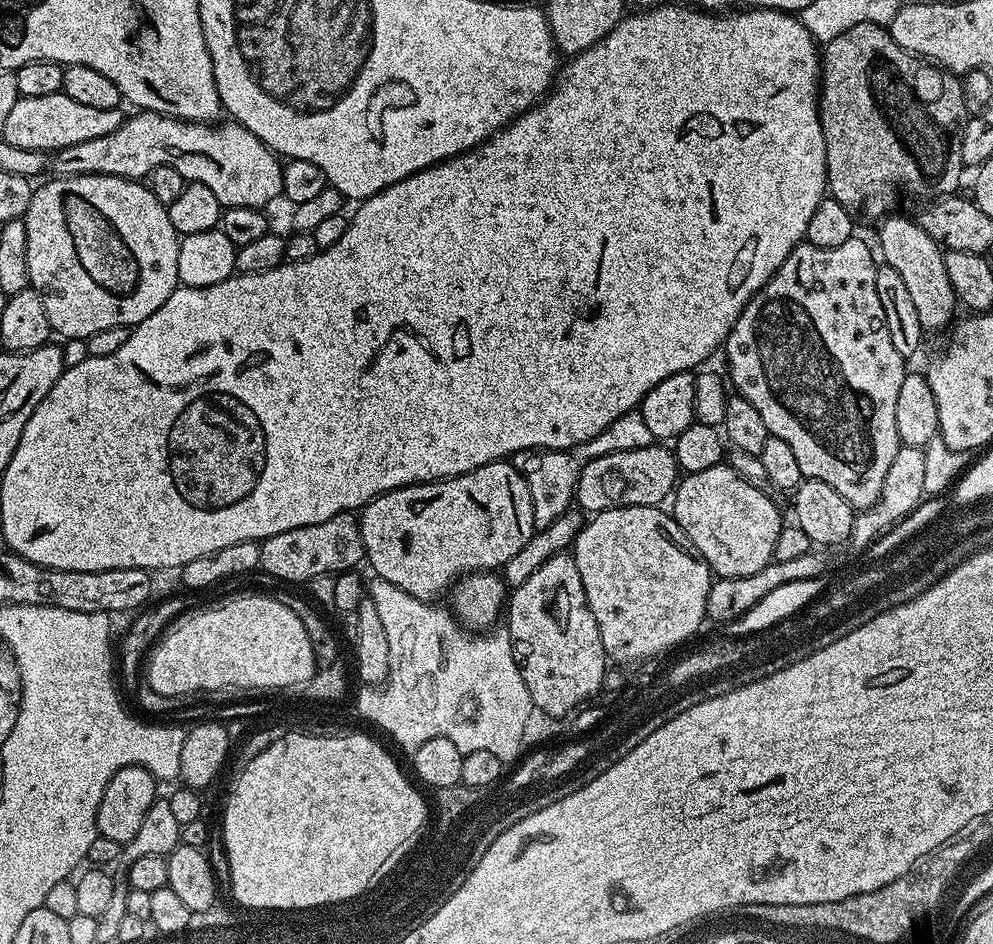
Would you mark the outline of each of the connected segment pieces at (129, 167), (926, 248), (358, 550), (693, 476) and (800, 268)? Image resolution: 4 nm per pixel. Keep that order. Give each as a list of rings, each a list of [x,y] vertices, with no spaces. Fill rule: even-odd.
[[[137,111],[129,115],[118,130],[102,134],[102,138],[90,138],[90,142],[78,142],[78,146],[66,146],[51,153],[50,172],[57,176],[81,176],[82,174],[106,174],[121,176],[127,180],[143,181],[158,166],[174,166],[182,174],[185,182],[210,186],[210,191],[218,197],[224,208],[246,206],[263,209],[282,193],[282,164],[275,152],[258,139],[250,130],[235,122],[195,124],[189,120],[179,120],[173,116],[163,116],[157,112]]]
[[[889,215],[879,221],[879,255],[883,263],[898,270],[898,275],[902,277],[902,282],[906,285],[910,298],[918,310],[918,322],[925,333],[940,332],[953,323],[952,315],[955,314],[956,308],[958,309],[956,295],[946,274],[945,249],[941,248],[934,238],[930,238],[930,234],[926,234],[926,230],[922,230],[922,226],[915,219],[907,220],[904,216],[896,215]]]
[[[343,512],[314,526],[274,534],[260,544],[260,568],[268,571],[274,579],[285,580],[288,584],[304,584],[316,576],[344,573],[355,569],[356,563],[364,559],[360,521],[352,512]]]
[[[721,462],[718,466],[710,466],[710,470],[687,473],[675,487],[670,512],[713,573],[733,580],[758,574],[762,566],[773,561],[774,542],[778,542],[782,521],[768,494],[763,488],[750,486],[746,478]]]
[[[859,238],[829,248],[800,243],[766,286],[750,298],[722,349],[722,356],[728,359],[726,376],[731,387],[762,414],[768,434],[790,446],[805,478],[834,486],[856,510],[878,502],[882,482],[886,482],[894,454],[902,446],[894,413],[906,375],[906,357],[894,350],[890,339],[878,298],[877,267],[873,245],[871,248]]]

